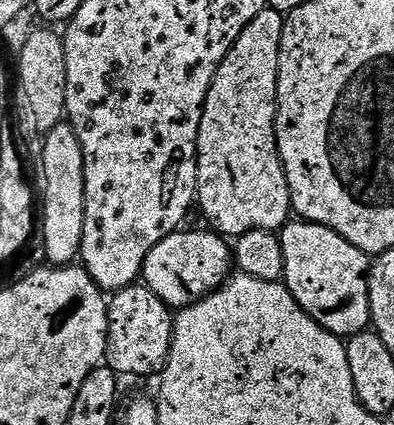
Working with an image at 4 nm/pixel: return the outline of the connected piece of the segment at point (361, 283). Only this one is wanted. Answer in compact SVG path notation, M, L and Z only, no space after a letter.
M289 221L279 232L284 258L285 282L296 303L322 329L331 335L351 337L369 330L370 259L350 241L328 227L307 221Z

